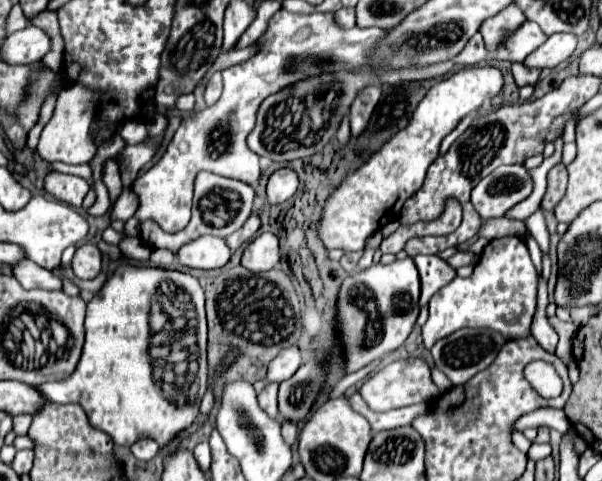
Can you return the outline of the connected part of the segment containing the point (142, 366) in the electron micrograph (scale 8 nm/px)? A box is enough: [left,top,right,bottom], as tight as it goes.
[38,265,208,449]

